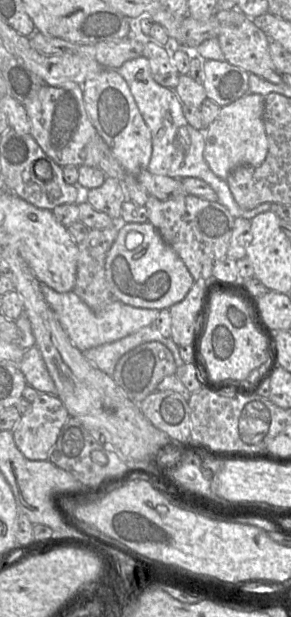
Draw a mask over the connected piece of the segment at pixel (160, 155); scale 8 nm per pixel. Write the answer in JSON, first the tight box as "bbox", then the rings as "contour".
{"bbox":[113,56,257,218],"contour":[[[140,56],[113,70],[116,70],[128,84],[137,107],[151,132],[152,154],[147,170],[153,174],[173,178],[200,178],[214,189],[218,197],[217,201],[225,206],[234,218],[256,216],[257,207],[251,210],[241,209],[233,198],[227,181],[211,171],[204,159],[204,131],[195,129],[187,122],[183,115],[182,102],[174,89],[163,87],[154,81],[148,59]]]}

